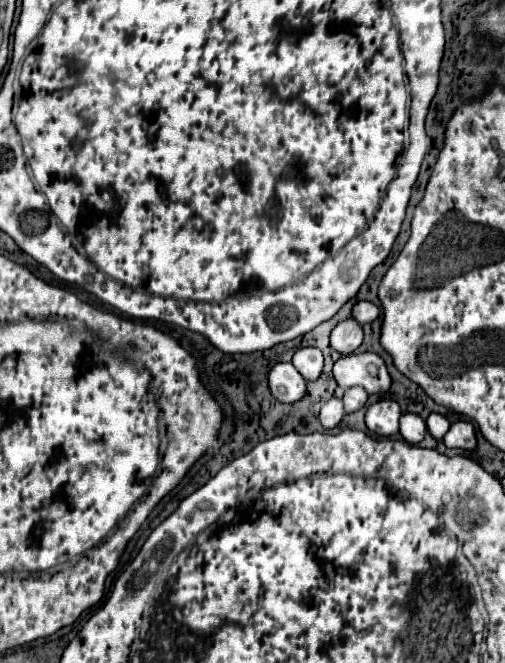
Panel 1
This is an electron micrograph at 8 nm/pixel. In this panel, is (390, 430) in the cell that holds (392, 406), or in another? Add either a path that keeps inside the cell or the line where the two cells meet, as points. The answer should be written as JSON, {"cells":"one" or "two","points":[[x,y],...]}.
{"cells":"one","points":[[394,418]]}

